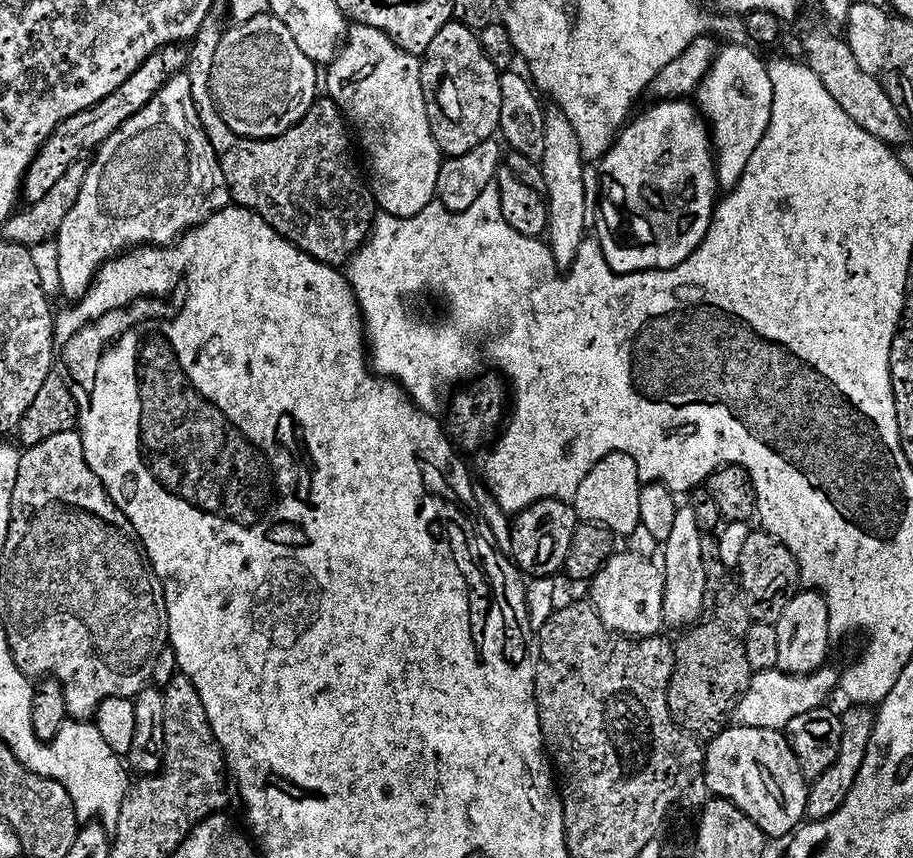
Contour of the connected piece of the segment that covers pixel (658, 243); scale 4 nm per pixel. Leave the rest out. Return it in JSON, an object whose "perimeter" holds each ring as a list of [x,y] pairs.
{"perimeter":[[[687,99],[665,100],[653,103],[653,105],[653,108],[646,109],[637,120],[635,117],[617,135],[612,147],[609,148],[607,154],[604,155],[604,159],[599,161],[598,164],[598,168],[600,168],[600,216],[604,219],[604,229],[598,233],[598,239],[606,262],[611,266],[613,272],[621,274],[625,272],[661,272],[662,270],[676,268],[682,262],[686,262],[686,258],[690,258],[695,254],[700,243],[706,238],[706,234],[712,225],[712,218],[716,215],[718,207],[718,195],[716,196],[718,177],[716,175],[714,149],[712,147],[710,130],[698,111],[697,105],[689,102]]]}

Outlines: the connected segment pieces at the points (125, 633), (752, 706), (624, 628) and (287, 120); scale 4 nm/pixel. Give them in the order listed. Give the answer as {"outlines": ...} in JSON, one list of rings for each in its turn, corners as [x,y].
{"outlines":[[[[79,431],[55,434],[46,442],[27,449],[21,455],[18,466],[18,480],[14,487],[12,521],[9,522],[9,536],[5,544],[8,553],[8,609],[2,612],[6,624],[8,645],[12,651],[18,670],[29,678],[51,678],[57,680],[65,694],[65,710],[73,721],[88,722],[95,717],[97,710],[110,698],[132,700],[141,691],[149,687],[152,675],[156,672],[156,663],[160,655],[166,652],[168,642],[168,603],[164,597],[164,584],[148,562],[140,536],[126,518],[126,514],[113,500],[102,482],[90,470],[84,453],[84,443]]],[[[832,666],[819,668],[809,676],[789,676],[787,672],[773,670],[757,672],[748,685],[747,692],[735,705],[734,720],[742,728],[765,728],[775,732],[787,729],[794,718],[801,714],[810,714],[810,710],[818,710],[829,703],[832,691],[837,691],[841,673],[835,672]]],[[[613,554],[600,569],[599,574],[590,581],[592,587],[591,607],[602,618],[602,622],[611,632],[620,632],[623,636],[643,638],[661,635],[665,627],[663,618],[664,574],[659,563],[651,564],[640,556],[620,556]]],[[[265,14],[237,23],[225,31],[214,57],[212,96],[218,116],[224,119],[231,135],[245,140],[272,140],[288,132],[308,117],[318,99],[316,93],[318,65],[302,52],[291,37],[290,30],[271,14]]]]}

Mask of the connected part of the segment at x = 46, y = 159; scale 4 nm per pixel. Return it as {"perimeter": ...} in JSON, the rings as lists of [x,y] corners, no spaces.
{"perimeter":[[[119,88],[117,92],[107,96],[101,104],[74,114],[74,118],[66,118],[66,122],[58,125],[52,137],[41,146],[40,153],[34,158],[28,173],[24,175],[23,199],[25,201],[28,199],[29,205],[41,202],[42,198],[61,181],[70,166],[91,157],[88,155],[91,152],[93,155],[100,145],[130,119],[128,112],[132,112],[132,104],[136,104],[136,92],[140,92],[140,88]]]}

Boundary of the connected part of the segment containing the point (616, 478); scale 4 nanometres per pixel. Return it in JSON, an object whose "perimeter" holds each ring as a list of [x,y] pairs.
{"perimeter":[[[611,452],[602,462],[586,474],[582,486],[578,486],[578,494],[574,501],[576,515],[581,521],[599,524],[617,537],[628,536],[635,529],[639,529],[639,496],[642,481],[638,474],[638,466],[634,458],[621,452]]]}

